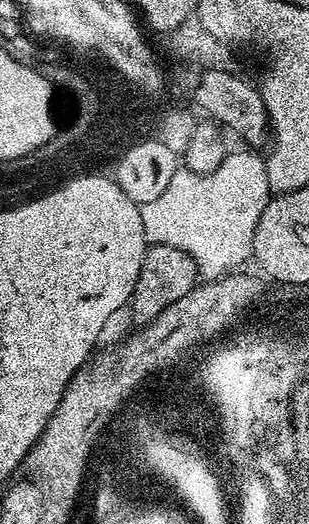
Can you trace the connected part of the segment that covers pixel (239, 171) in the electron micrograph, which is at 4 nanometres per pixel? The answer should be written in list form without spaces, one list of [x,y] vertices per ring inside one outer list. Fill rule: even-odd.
[[[257,151],[249,152],[253,153],[230,152],[222,159],[221,166],[209,174],[193,173],[186,167],[178,168],[163,195],[140,206],[145,237],[151,239],[155,245],[177,247],[179,251],[187,251],[187,255],[197,257],[201,268],[211,275],[237,265],[249,252],[250,237],[257,231],[257,224],[271,200],[265,157],[257,154]]]

